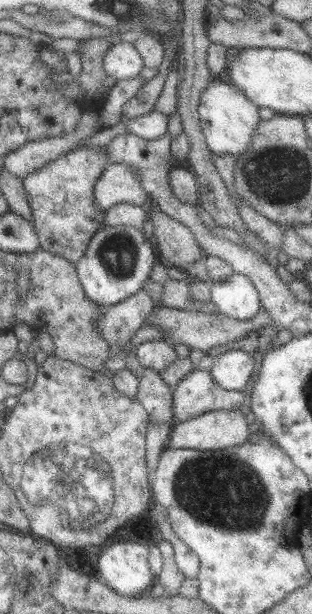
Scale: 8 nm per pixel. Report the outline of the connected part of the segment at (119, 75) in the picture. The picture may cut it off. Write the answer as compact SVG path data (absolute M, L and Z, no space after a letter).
M126 41L112 42L102 57L104 73L116 82L138 77L143 68L138 51Z

